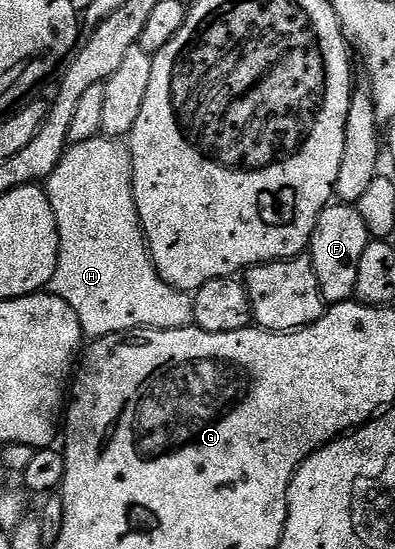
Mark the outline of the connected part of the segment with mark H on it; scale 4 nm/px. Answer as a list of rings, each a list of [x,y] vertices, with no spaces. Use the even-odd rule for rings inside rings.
[[[100,136],[68,145],[57,168],[47,177],[45,189],[59,233],[57,272],[53,272],[49,290],[77,312],[77,320],[88,339],[136,330],[184,330],[194,323],[192,295],[165,284],[151,262],[133,196],[131,147],[126,141]]]

